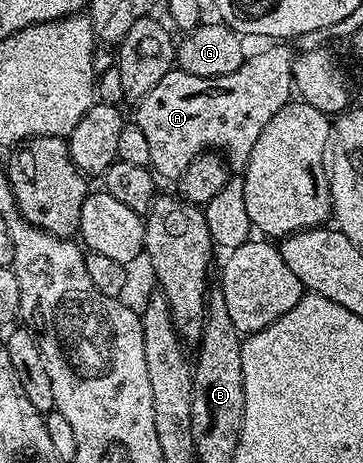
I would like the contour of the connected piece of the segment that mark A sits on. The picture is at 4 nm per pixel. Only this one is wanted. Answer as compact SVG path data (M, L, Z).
M269 44L266 50L258 54L250 53L245 63L235 72L227 72L227 76L191 76L191 72L183 72L176 68L169 70L165 76L135 106L135 120L139 128L143 128L143 136L147 139L147 149L151 152L149 166L154 175L162 179L176 180L187 171L188 165L205 151L220 152L228 169L233 172L244 171L247 160L251 156L251 148L255 148L255 140L259 140L259 132L267 128L267 123L279 108L283 108L294 93L292 76L294 51L289 51L285 44Z

